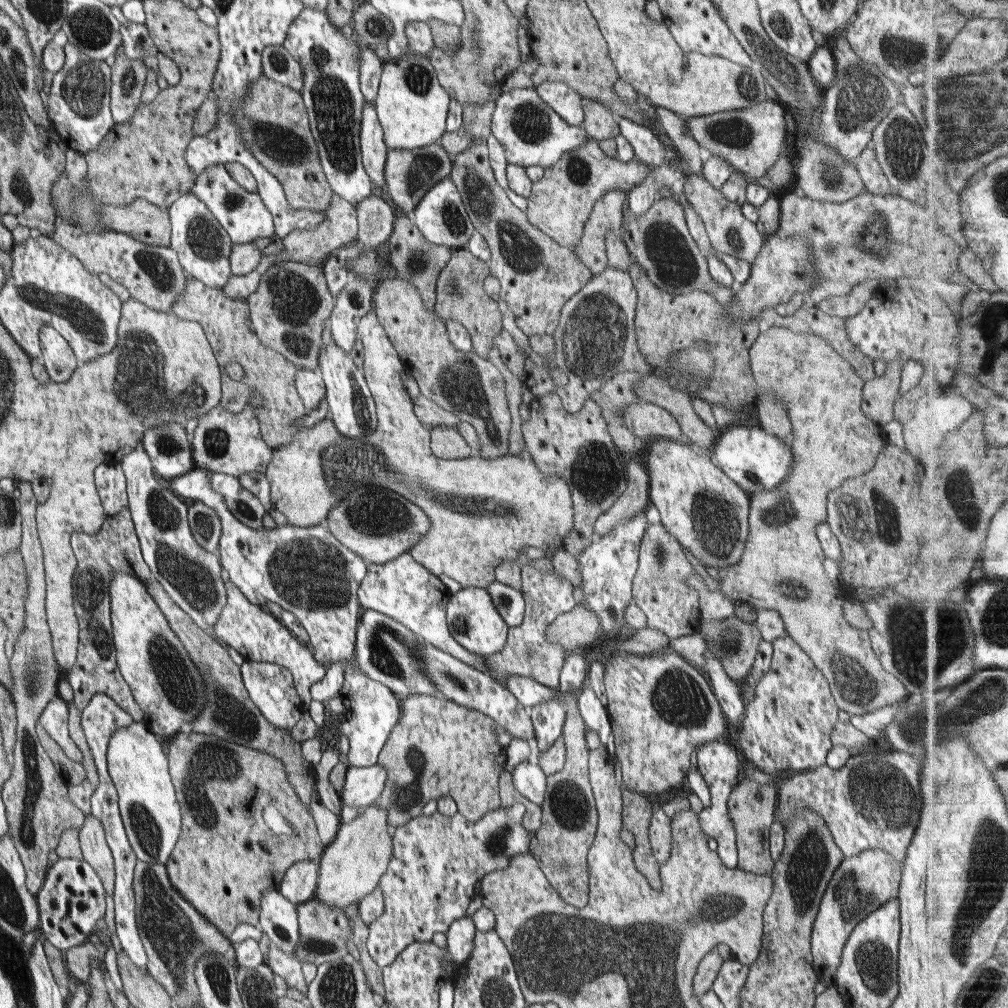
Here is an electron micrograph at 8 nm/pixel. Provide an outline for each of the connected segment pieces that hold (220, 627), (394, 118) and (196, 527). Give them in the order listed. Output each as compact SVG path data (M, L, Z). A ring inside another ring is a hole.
M224 575L223 581L227 599L220 616L213 624L213 634L221 642L225 642L238 654L241 654L246 661L276 663L288 668L292 673L292 680L299 696L299 702L302 698L304 708L308 708L308 704L310 704L308 715L311 720L314 720L314 724L323 730L326 726L326 708L324 704L316 700L310 702L310 688L312 684L320 682L324 678L327 671L324 663L315 659L314 650L312 650L310 644L302 644L298 637L287 626L282 625L280 619L274 617L269 610L253 605L227 576Z
M407 53L399 60L384 61L374 107L389 149L414 150L438 142L446 131L451 105L427 56Z
M196 501L188 507L187 519L196 544L206 552L218 554L221 535L218 513L202 501Z

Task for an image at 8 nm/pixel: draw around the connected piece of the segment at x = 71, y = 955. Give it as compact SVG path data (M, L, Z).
M86 942L78 947L70 947L66 952L66 962L70 974L80 981L86 982L87 978L91 976L92 962L98 960L102 972L105 972L106 975L107 970L104 962L106 951L107 946L104 942L101 942L101 944Z

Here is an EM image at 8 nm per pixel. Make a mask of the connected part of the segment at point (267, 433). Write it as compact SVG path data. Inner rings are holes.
M186 276L185 291L177 296L172 313L178 319L194 320L202 325L221 372L219 404L232 413L240 413L249 403L250 390L258 390L266 399L264 407L257 413L262 438L273 450L290 444L300 431L295 427L295 422L307 413L295 387L298 368L286 357L263 346L256 334L252 333L247 325L249 304L246 299L231 299L222 289L213 289L196 281L196 278ZM228 362L238 362L244 369L244 376L240 381L234 381L226 374L224 368Z

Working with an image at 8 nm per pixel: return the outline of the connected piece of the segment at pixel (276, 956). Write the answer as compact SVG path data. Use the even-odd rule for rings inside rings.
M270 941L270 952L268 953L268 966L275 975L284 978L285 983L290 988L296 988L298 992L302 992L307 1001L307 992L309 984L306 983L304 975L302 975L302 964L295 958L282 952L275 944Z

